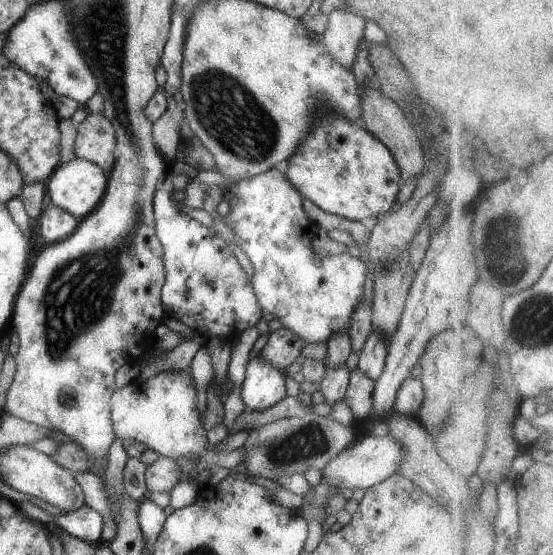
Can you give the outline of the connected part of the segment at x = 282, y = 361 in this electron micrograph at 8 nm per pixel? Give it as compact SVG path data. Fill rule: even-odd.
M280 328L270 333L269 339L261 351L261 357L271 365L286 373L286 369L302 355L305 343L291 330Z

